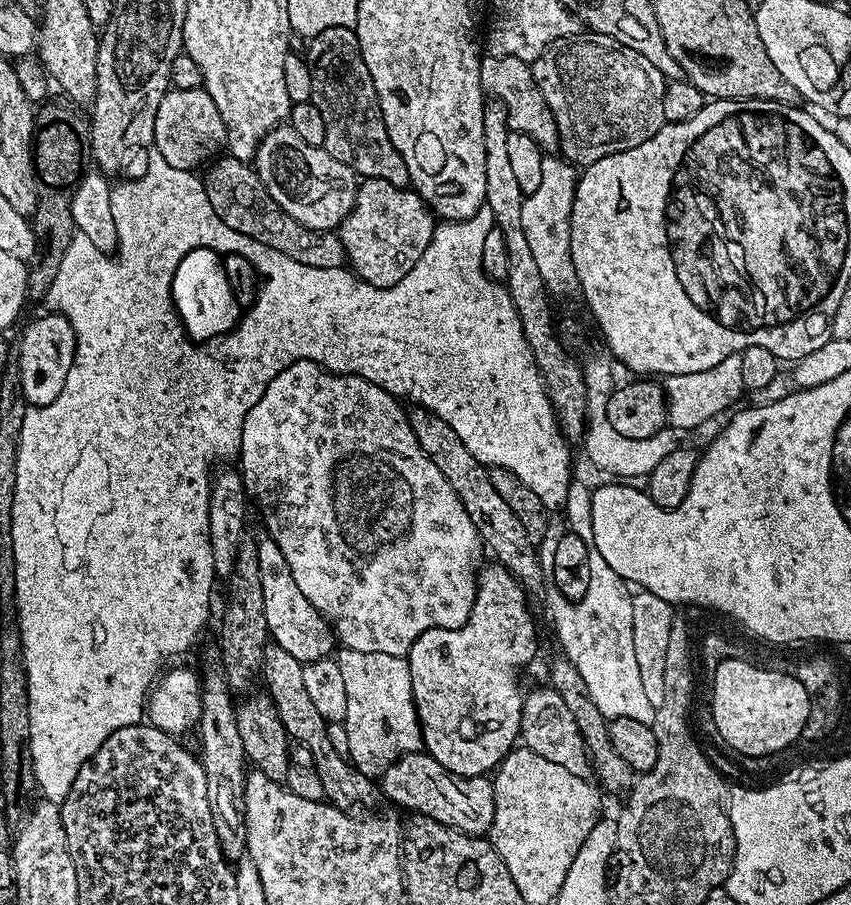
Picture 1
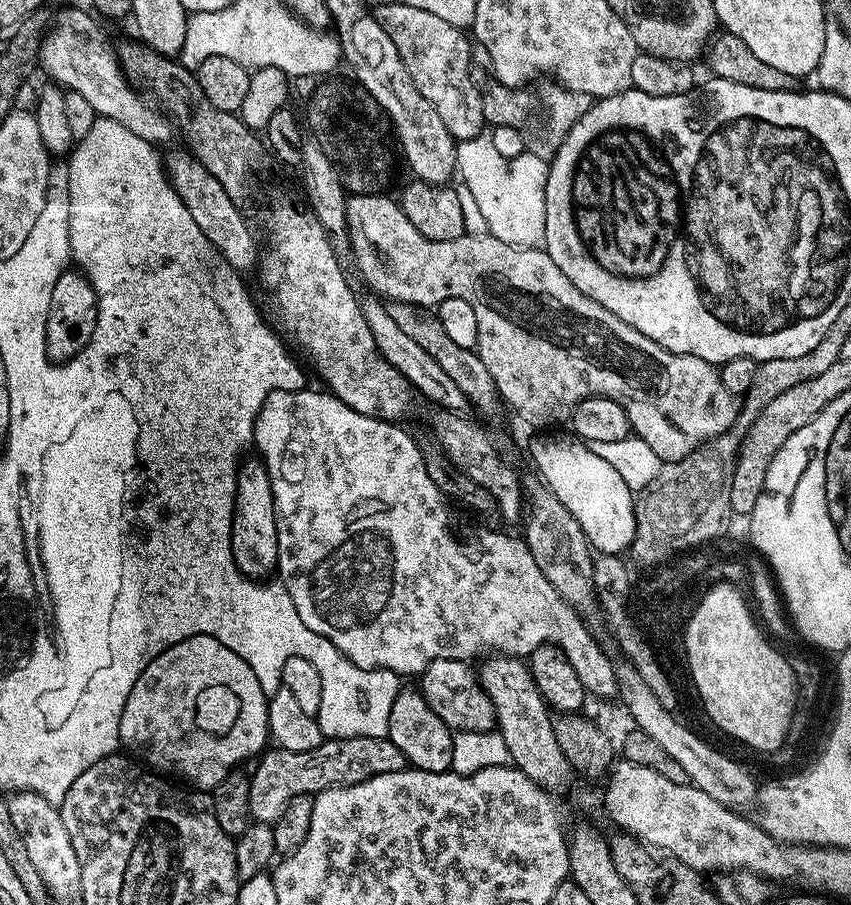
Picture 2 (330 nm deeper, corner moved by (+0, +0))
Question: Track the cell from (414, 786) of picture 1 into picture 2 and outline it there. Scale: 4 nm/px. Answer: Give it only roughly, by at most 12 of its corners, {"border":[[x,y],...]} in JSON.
{"border":[[383,736],[269,747],[249,782],[253,821],[274,825],[295,795],[405,771]]}

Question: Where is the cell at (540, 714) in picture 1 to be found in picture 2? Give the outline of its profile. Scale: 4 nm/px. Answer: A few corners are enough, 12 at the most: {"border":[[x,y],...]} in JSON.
{"border":[[463,660],[424,667],[419,691],[453,733],[490,732],[496,712]]}

